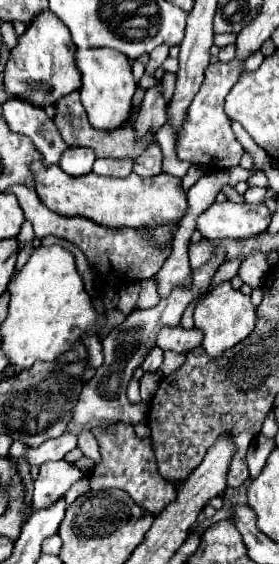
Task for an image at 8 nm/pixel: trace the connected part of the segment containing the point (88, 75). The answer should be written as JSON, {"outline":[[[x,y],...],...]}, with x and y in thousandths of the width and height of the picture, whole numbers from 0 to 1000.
{"outline":[[[319,85],[269,92],[269,117],[290,128],[290,184],[333,227],[405,230],[462,213],[470,174],[491,156],[462,103],[398,85]]]}

